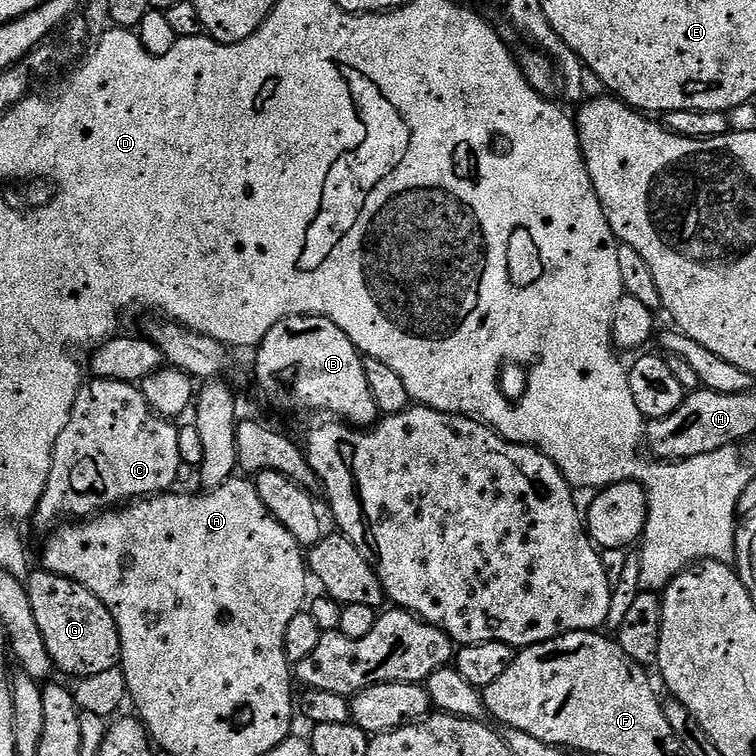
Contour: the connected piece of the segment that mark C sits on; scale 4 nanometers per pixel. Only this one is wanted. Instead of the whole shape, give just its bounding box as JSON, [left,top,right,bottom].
[34,379,182,530]

